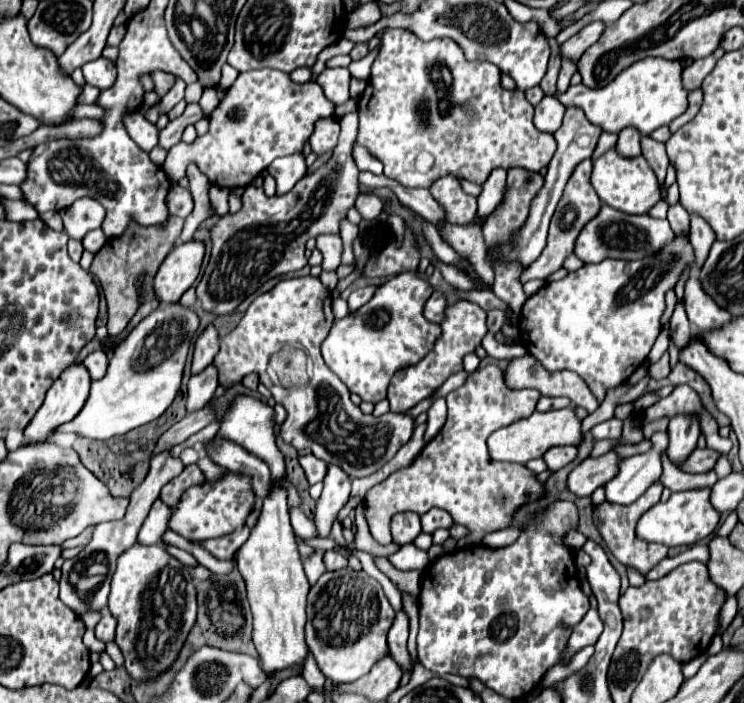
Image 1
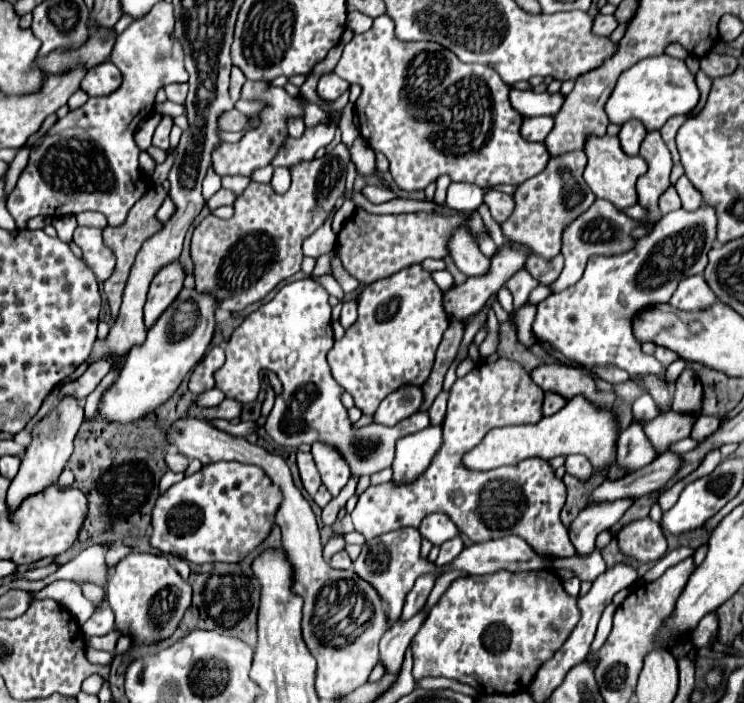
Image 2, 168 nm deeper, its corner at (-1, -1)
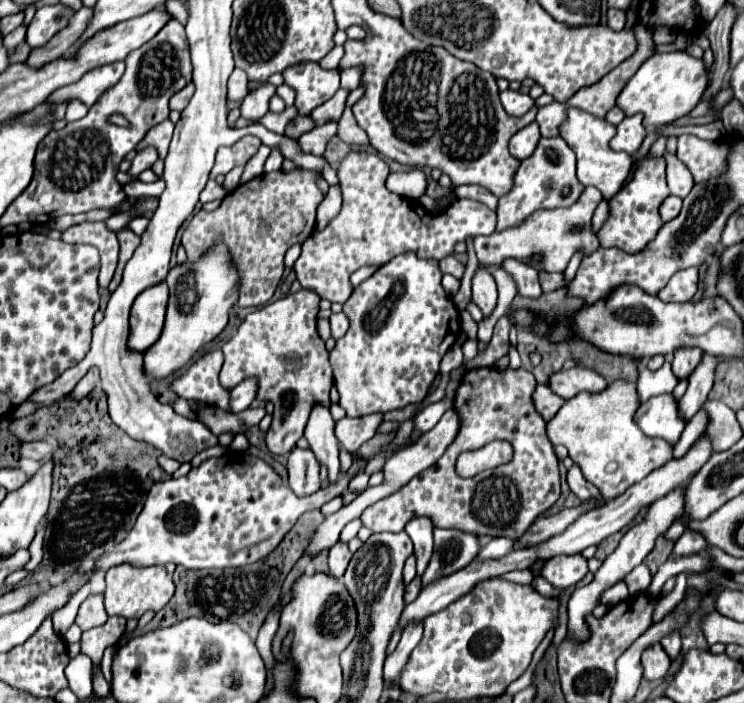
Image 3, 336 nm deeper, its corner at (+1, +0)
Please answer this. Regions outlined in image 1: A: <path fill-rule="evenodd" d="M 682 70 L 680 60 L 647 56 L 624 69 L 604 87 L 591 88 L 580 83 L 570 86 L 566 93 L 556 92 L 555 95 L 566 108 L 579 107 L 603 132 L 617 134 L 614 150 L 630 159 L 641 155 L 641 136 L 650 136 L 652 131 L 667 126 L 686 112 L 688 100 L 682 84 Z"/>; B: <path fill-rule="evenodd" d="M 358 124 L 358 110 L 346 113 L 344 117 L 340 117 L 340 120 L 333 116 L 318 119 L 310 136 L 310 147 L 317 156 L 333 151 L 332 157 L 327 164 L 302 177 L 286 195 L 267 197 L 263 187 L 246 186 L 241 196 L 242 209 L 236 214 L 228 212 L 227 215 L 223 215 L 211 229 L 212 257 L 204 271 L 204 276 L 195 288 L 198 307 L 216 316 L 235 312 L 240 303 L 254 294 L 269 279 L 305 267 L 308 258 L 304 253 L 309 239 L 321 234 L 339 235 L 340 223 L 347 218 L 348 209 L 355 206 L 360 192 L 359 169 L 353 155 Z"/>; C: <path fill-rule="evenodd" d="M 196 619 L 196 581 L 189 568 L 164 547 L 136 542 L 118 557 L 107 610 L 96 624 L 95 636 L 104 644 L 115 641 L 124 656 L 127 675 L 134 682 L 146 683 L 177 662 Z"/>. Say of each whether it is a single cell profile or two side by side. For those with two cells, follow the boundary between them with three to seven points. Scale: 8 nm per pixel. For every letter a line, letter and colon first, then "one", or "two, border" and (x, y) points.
A: two, border (616, 133), (626, 126), (633, 126), (641, 135)
B: two, border (339, 120), (340, 131), (338, 133), (338, 141), (333, 150)
C: two, border (107, 610), (116, 621), (115, 640)

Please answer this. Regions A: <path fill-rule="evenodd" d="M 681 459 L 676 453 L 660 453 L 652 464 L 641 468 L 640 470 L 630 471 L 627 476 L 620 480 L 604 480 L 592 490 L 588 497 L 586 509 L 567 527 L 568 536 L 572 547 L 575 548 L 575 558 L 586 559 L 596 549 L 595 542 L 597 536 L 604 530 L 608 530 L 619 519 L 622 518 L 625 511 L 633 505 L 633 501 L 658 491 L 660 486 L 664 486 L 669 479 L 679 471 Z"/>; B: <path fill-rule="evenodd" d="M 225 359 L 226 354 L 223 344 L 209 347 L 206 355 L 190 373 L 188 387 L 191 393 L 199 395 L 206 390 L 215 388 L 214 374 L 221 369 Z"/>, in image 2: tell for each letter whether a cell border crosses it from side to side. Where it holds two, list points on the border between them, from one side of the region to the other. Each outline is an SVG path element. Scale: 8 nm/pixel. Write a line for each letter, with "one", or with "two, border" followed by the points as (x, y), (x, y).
A: two, border (633, 500), (622, 498), (616, 499), (613, 502), (594, 503), (586, 507)
B: one

